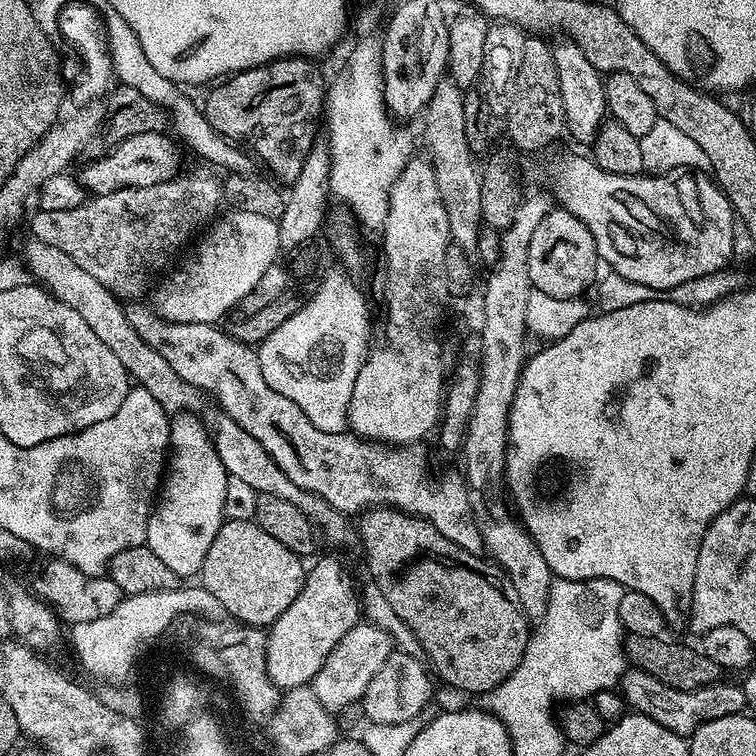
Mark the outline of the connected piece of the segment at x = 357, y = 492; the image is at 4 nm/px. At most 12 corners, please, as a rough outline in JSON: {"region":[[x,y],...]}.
{"region":[[124,313],[182,382],[220,403],[294,486],[387,506],[481,551],[459,471],[423,443],[318,430],[216,324]]}

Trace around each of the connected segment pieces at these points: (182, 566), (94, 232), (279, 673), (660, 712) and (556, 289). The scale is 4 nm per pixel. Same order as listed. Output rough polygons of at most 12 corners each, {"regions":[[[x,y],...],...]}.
{"regions":[[[180,414],[144,544],[195,577],[224,525],[228,472]],[[221,181],[37,211],[31,235],[143,297],[221,211]],[[343,562],[307,569],[267,629],[266,670],[281,690],[311,685],[361,623]],[[641,668],[618,692],[633,712],[685,738],[747,709],[740,682],[684,692]],[[564,208],[530,238],[530,282],[558,299],[597,279],[590,230]]]}

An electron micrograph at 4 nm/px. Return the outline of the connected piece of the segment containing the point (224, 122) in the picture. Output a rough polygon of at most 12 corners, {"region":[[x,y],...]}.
{"region":[[303,56],[221,79],[210,126],[291,186],[326,77]]}

